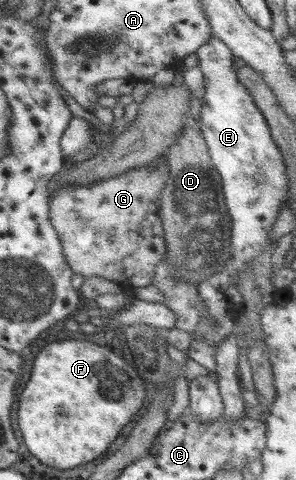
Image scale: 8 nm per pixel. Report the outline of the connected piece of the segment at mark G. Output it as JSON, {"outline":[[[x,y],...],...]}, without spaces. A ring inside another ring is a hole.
{"outline":[[[163,164],[158,167],[158,169],[143,166],[122,172],[107,180],[100,180],[99,182],[83,186],[62,186],[60,189],[57,189],[49,199],[49,220],[51,221],[54,230],[58,233],[64,257],[66,258],[67,264],[72,268],[73,273],[79,273],[84,278],[103,277],[104,279],[115,281],[123,286],[125,291],[134,287],[146,287],[147,285],[152,284],[156,273],[156,266],[165,256],[165,251],[167,251],[165,239],[163,238],[162,220],[160,218],[160,192],[165,189],[168,178],[168,166]]]}

